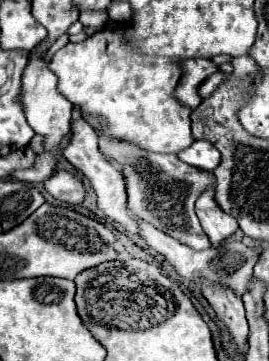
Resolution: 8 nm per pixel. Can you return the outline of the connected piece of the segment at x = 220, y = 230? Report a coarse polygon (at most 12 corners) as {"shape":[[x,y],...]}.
{"shape":[[213,186],[197,198],[195,212],[209,240],[219,246],[239,228],[219,210]]}

